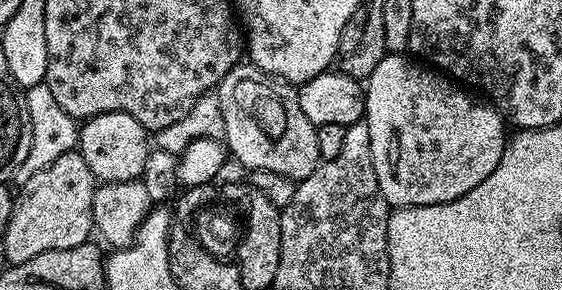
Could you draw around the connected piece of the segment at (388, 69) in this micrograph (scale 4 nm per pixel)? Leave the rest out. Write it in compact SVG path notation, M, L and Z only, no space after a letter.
M389 53L367 77L363 120L370 127L374 175L389 206L441 205L457 201L466 195L466 191L478 187L478 183L498 167L506 144L506 122L495 105L483 100L475 101L467 91L435 68L398 53Z

